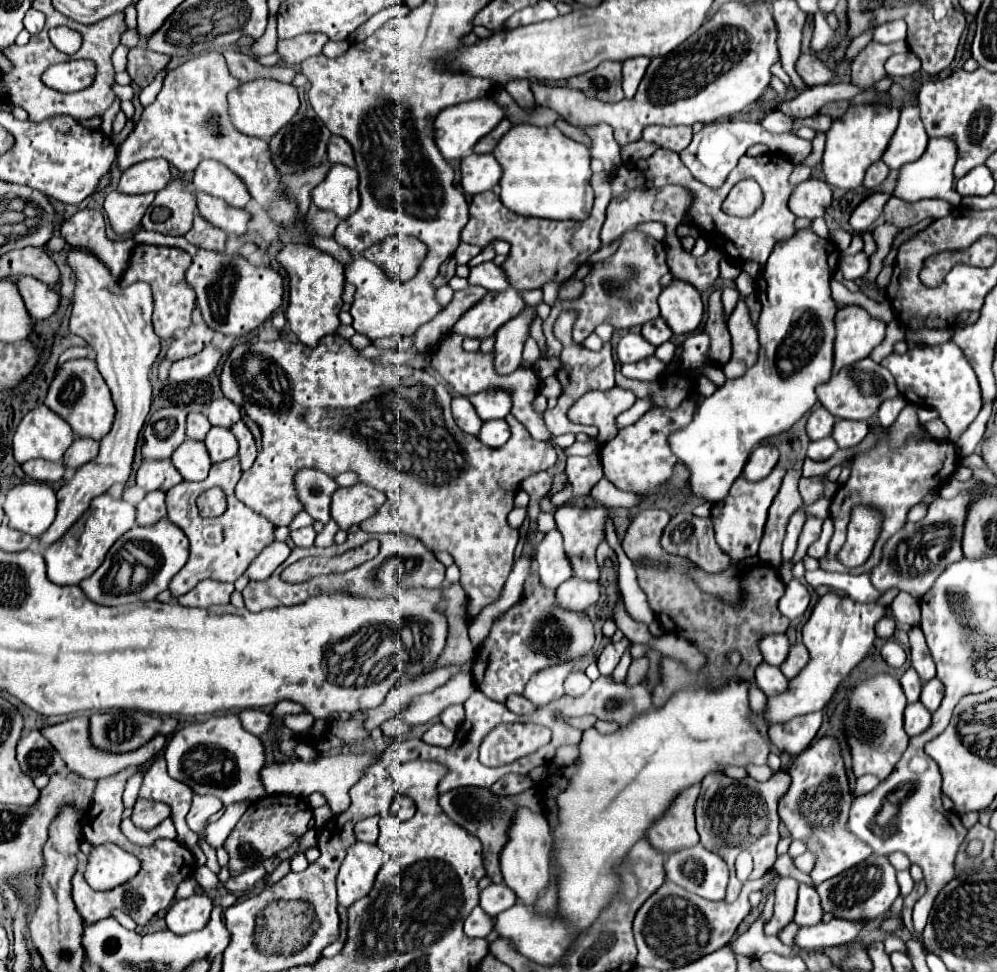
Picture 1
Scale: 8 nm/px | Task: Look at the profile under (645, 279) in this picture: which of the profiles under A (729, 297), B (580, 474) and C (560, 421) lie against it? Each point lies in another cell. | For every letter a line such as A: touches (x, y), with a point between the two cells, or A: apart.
A: apart
B: apart
C: touches (571, 330)

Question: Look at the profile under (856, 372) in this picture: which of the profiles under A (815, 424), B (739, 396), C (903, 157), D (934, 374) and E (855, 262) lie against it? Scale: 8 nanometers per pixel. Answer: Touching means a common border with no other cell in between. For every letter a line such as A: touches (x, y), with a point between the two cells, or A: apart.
A: touches (829, 412)
B: touches (820, 384)
C: apart
D: touches (893, 378)
E: apart

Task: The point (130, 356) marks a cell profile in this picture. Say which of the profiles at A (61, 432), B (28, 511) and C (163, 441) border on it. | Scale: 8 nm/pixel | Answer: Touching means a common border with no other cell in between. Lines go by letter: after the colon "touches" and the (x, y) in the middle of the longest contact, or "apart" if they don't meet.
A: apart
B: touches (54, 518)
C: touches (146, 420)

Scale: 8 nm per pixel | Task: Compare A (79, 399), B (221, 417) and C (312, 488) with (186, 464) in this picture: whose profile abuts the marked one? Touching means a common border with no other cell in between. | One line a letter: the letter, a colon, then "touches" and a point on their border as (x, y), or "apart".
A: apart
B: apart
C: apart

